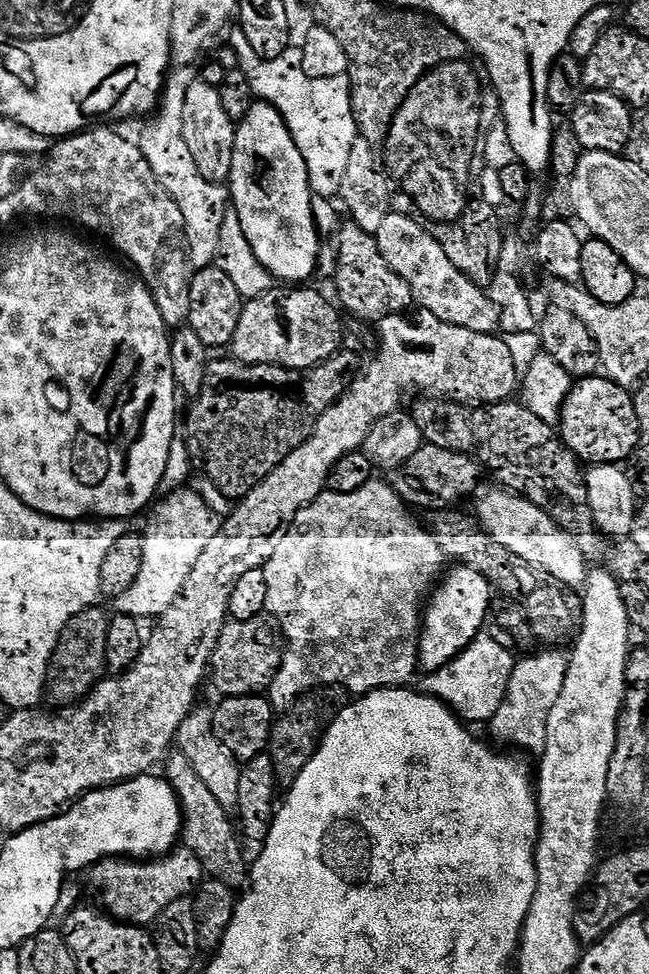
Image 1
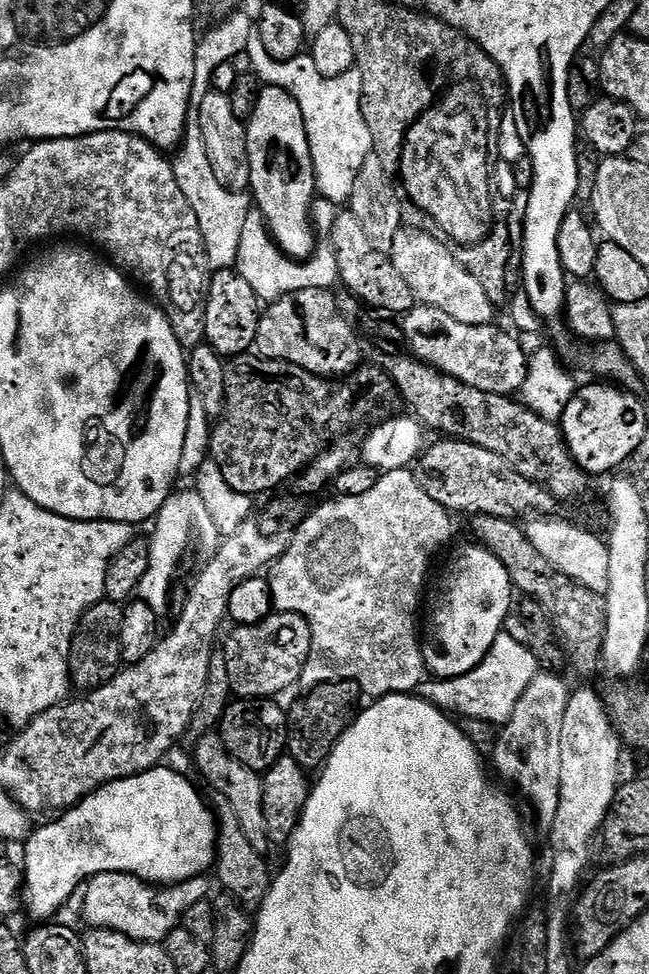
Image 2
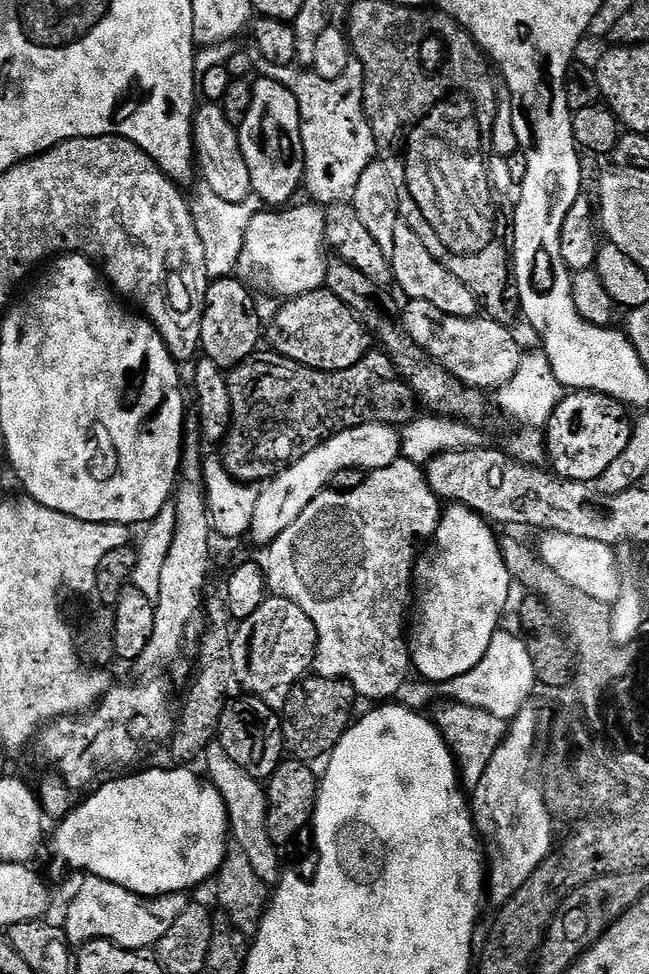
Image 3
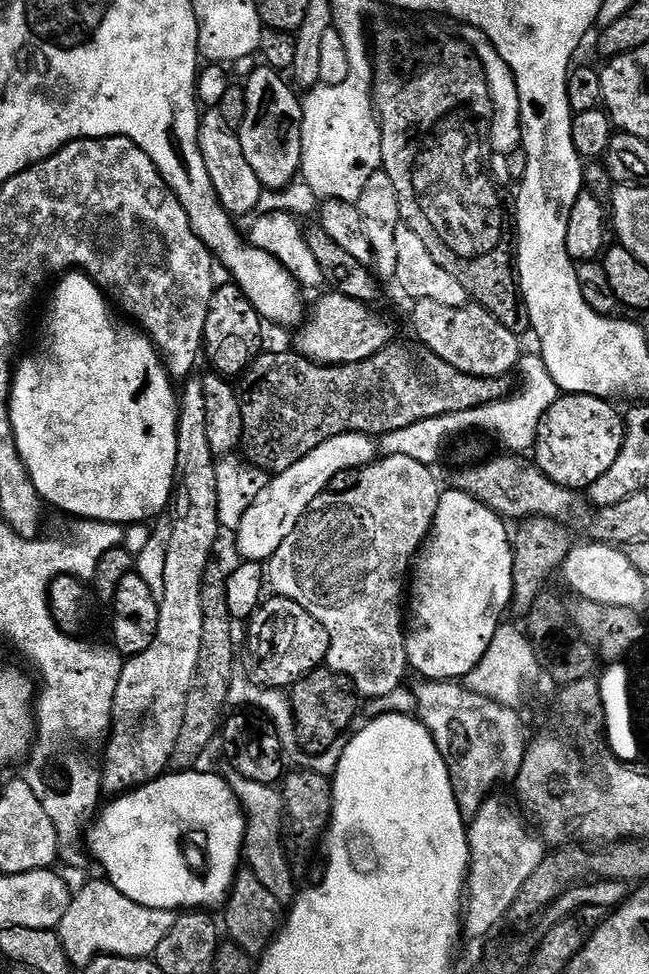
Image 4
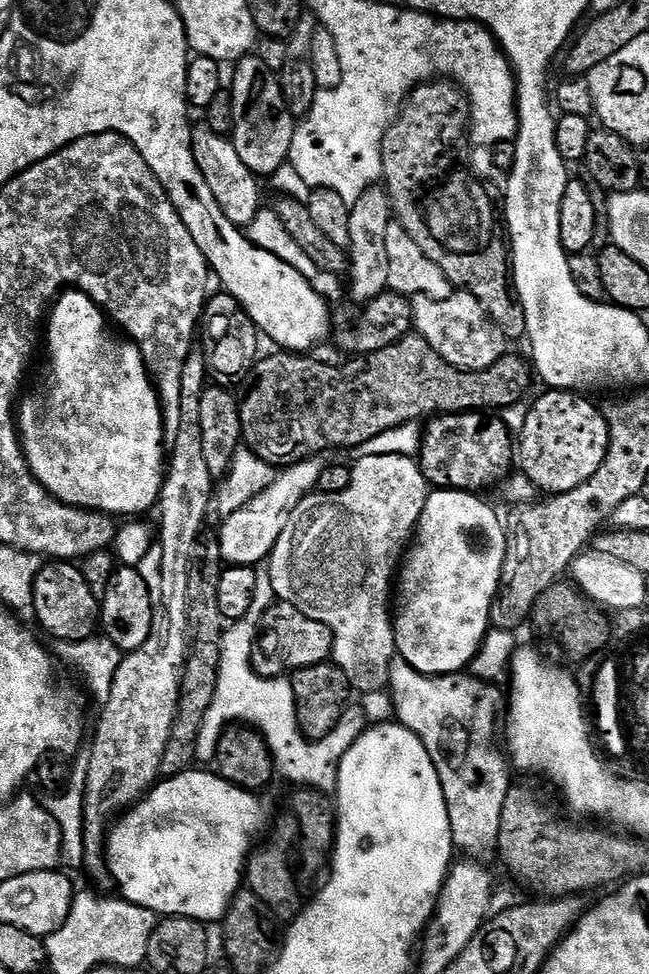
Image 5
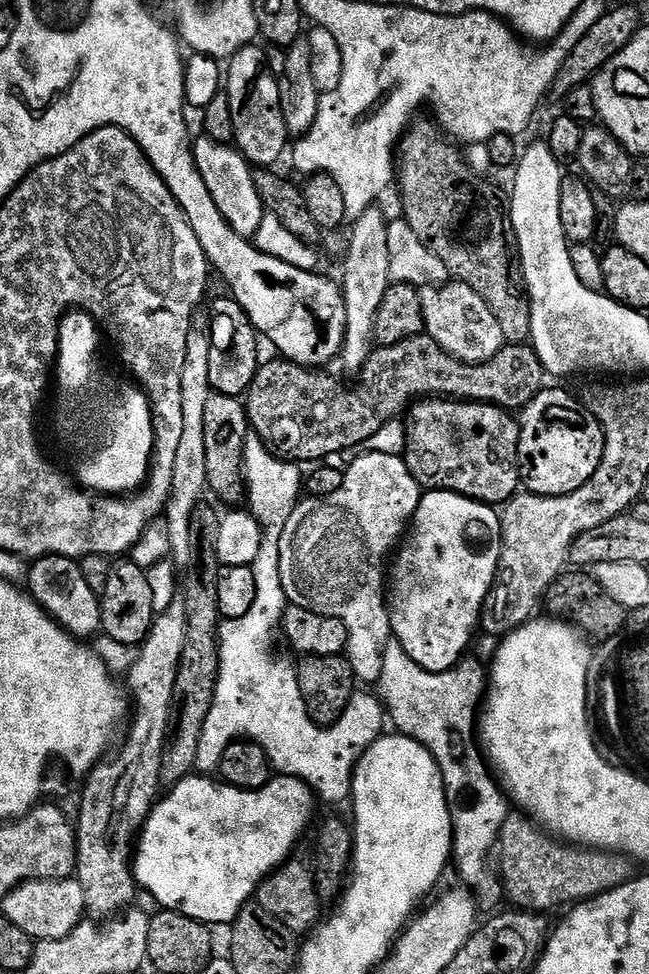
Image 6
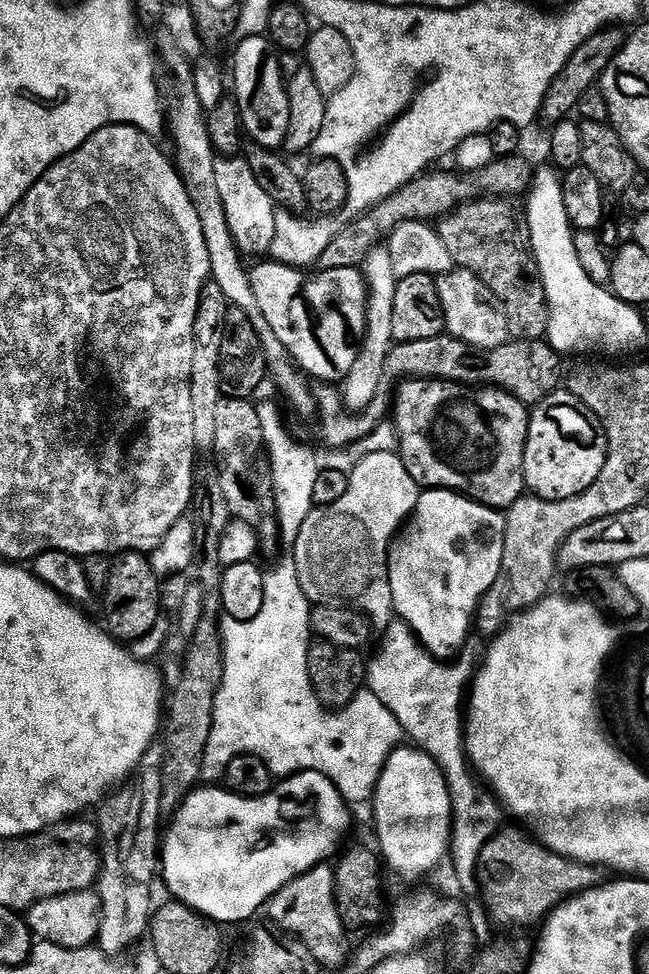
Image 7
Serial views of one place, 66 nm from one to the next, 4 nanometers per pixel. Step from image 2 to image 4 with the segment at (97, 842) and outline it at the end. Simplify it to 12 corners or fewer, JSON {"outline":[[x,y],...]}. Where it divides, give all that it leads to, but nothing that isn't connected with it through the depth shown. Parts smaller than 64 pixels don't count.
{"outline":[[172,770],[109,799],[87,851],[126,898],[225,903],[244,808]]}

